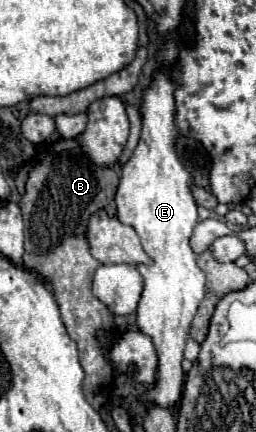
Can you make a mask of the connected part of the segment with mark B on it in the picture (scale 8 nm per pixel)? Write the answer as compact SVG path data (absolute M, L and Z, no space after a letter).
M55 137L45 157L29 171L27 193L19 203L27 225L23 265L53 285L61 319L69 337L79 349L79 361L85 371L83 393L95 409L99 409L107 399L113 377L111 363L103 355L101 343L97 341L97 331L111 329L115 323L113 313L91 291L93 273L101 263L89 251L87 221L101 209L107 211L107 215L115 215L113 197L117 191L117 181L119 175L109 167L95 165L87 153L83 153L77 139Z

